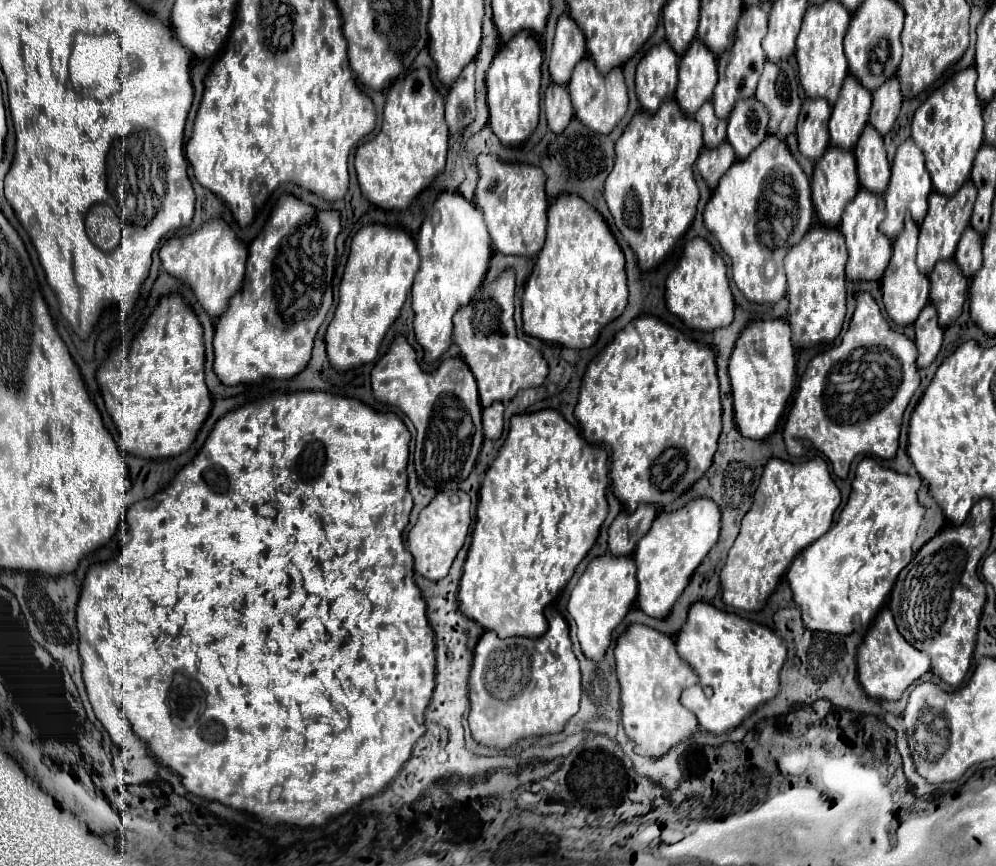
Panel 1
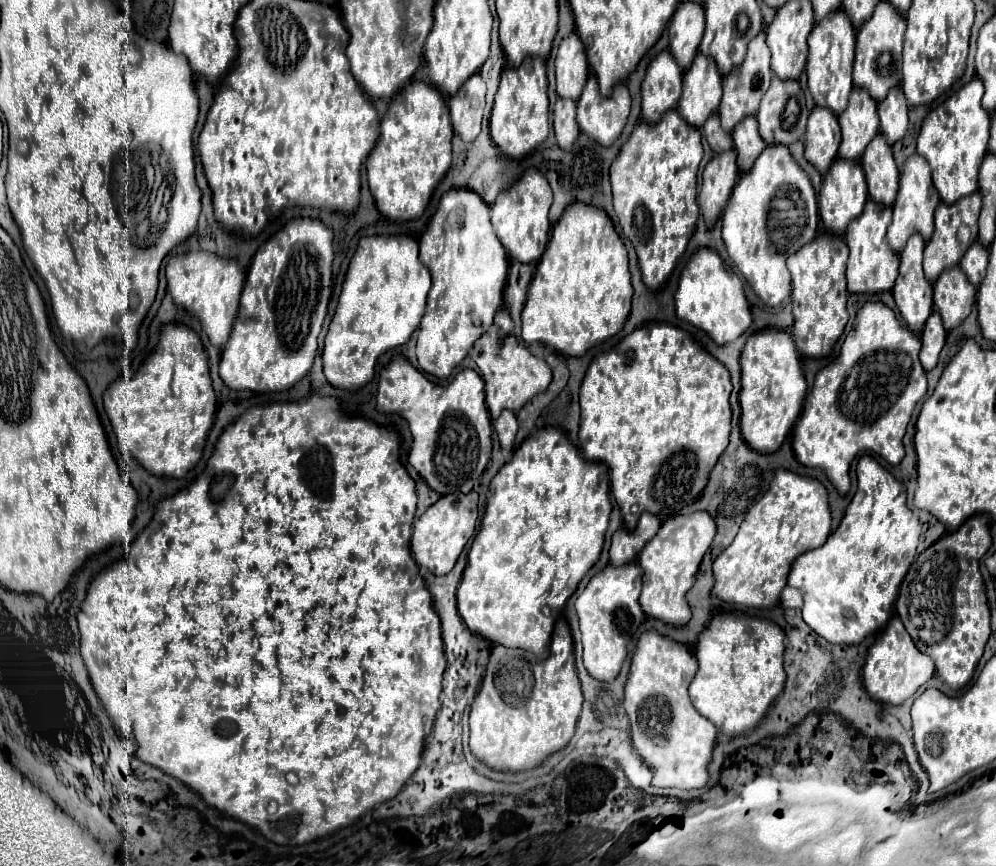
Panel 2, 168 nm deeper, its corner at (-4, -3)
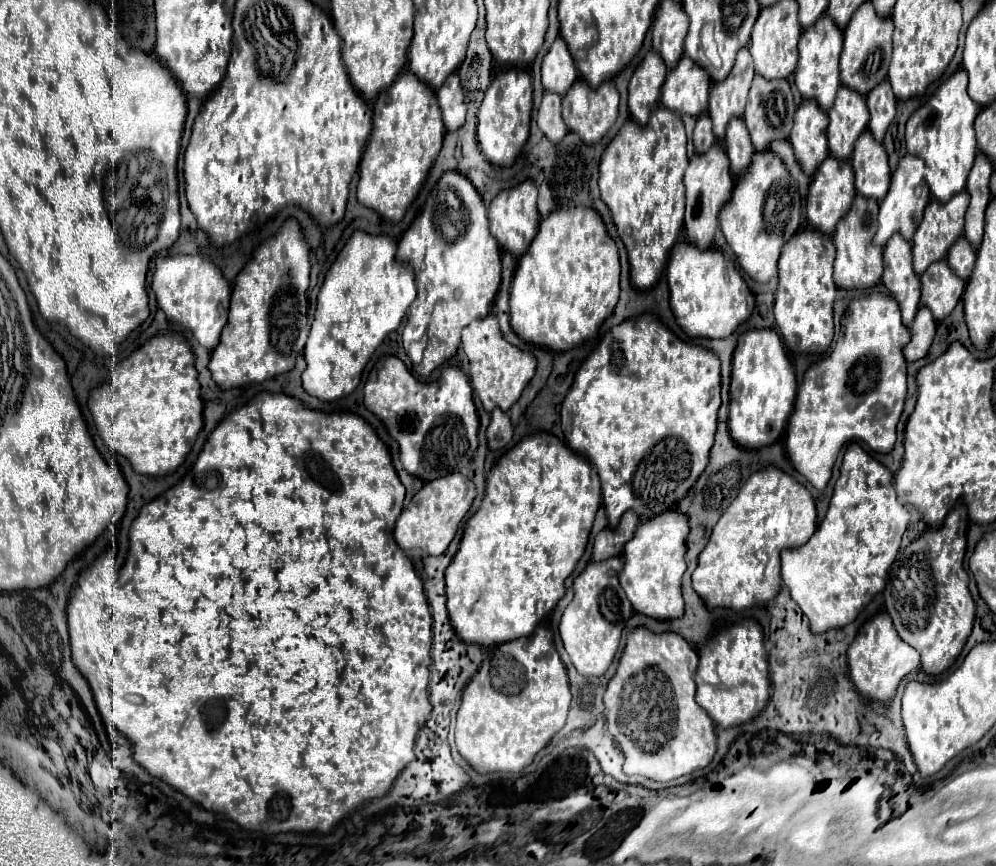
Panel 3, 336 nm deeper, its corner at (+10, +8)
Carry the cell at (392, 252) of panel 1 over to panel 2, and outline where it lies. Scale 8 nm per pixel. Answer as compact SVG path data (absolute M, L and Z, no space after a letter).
M369 236L359 240L321 354L323 374L331 386L343 390L363 388L373 380L377 358L405 344L421 324L431 276L417 254L417 242L411 236Z

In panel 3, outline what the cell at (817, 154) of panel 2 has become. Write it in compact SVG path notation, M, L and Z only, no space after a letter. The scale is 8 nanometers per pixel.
M805 99L797 107L795 125L789 137L797 161L801 163L803 171L811 177L813 171L821 165L821 159L829 155L827 151L827 113L823 113L813 99Z

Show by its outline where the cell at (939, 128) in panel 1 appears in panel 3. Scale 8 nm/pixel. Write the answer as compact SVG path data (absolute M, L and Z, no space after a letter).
M961 69L953 77L949 77L949 81L943 83L933 93L927 105L917 109L907 121L907 127L905 127L907 151L925 161L925 167L927 167L925 181L933 197L941 199L941 203L957 195L957 191L965 189L965 181L977 153L975 131L973 131L973 121L977 113L979 113L979 107L967 95L967 75Z

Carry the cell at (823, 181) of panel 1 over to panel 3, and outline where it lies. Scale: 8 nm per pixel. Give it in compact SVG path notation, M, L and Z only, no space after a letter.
M829 155L811 179L809 195L807 195L807 207L805 207L807 221L811 223L813 229L831 235L835 231L835 223L845 215L845 211L849 211L853 197L855 197L855 179L853 179L851 163Z

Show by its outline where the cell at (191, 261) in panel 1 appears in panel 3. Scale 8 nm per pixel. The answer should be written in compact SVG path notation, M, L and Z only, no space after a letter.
M167 255L155 261L151 289L167 319L191 329L195 339L207 349L213 349L219 343L221 329L227 323L231 295L231 287L219 267L199 255Z

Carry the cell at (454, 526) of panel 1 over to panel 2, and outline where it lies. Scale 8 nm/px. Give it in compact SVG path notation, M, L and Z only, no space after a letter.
M471 490L469 494L463 492L453 492L447 496L441 496L433 506L429 506L425 510L425 514L421 518L417 518L413 522L413 536L411 536L411 554L415 558L415 562L427 570L431 570L433 574L447 574L461 550L465 548L465 544L469 542L469 538L475 532L475 524L477 524L479 512L477 512L477 492Z

